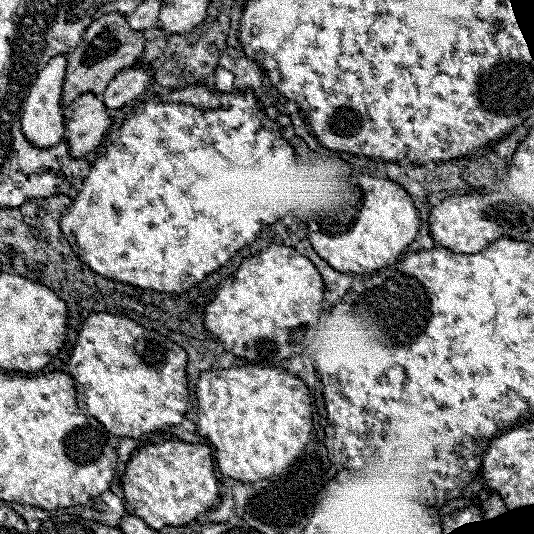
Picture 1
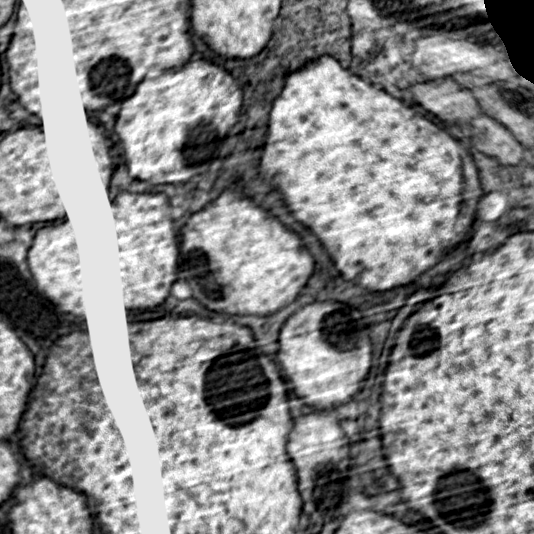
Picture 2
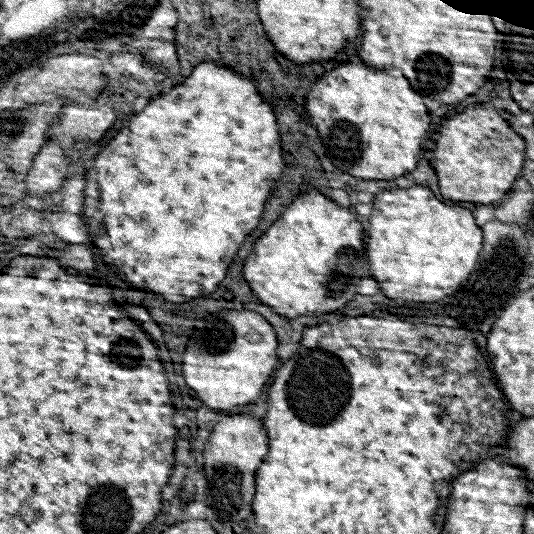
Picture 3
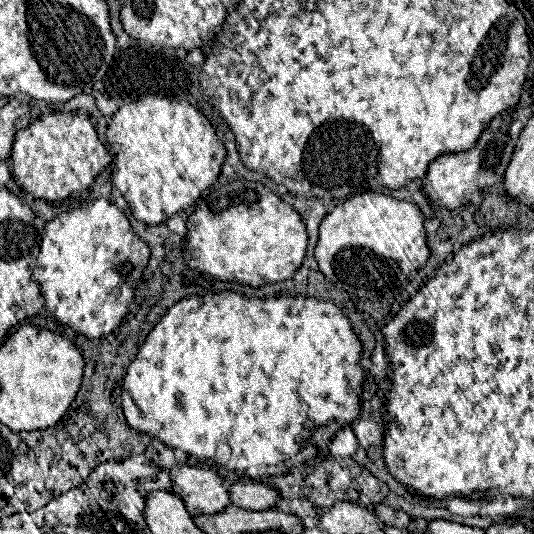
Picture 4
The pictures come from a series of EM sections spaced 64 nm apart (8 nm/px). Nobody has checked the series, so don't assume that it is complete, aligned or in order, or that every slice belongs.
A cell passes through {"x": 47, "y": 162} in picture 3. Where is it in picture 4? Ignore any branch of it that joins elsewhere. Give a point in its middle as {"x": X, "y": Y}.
{"x": 249, "y": 494}

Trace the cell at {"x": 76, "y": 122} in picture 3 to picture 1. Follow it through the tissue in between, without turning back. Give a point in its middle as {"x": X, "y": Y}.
{"x": 87, "y": 119}

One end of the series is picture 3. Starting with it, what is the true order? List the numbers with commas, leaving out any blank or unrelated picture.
3, 2, 1, 4

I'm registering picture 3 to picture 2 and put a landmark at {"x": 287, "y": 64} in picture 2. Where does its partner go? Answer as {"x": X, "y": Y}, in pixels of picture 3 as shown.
{"x": 252, "y": 70}

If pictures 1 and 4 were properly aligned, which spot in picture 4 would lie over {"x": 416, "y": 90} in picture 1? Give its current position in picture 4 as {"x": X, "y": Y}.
{"x": 492, "y": 315}

